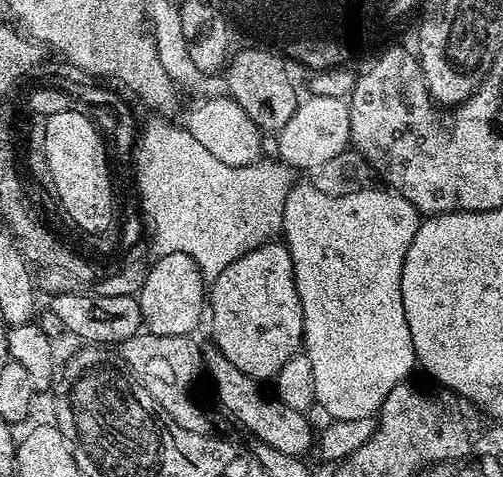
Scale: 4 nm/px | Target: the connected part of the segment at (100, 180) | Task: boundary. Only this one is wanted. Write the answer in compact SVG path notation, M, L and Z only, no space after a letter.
M65 110L56 111L45 123L45 135L44 135L44 151L45 157L45 172L52 176L53 186L56 187L57 195L59 196L61 207L69 213L70 218L77 223L78 227L81 227L82 231L89 232L90 230L106 229L107 223L110 221L110 200L115 196L114 190L111 189L111 169L107 166L107 151L109 155L109 149L103 146L103 141L99 138L99 133L95 130L95 125L90 121L91 117L86 113L80 113L79 110Z

